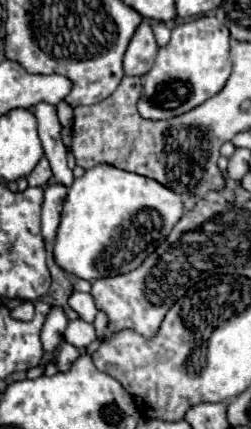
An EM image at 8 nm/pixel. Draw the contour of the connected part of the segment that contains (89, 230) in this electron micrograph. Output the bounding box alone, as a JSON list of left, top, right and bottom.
[53,164,183,280]

